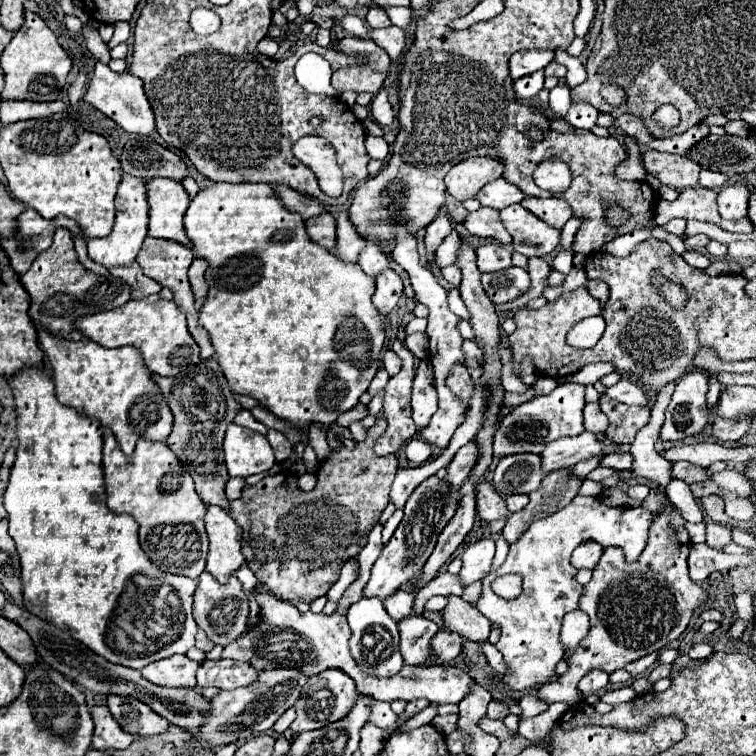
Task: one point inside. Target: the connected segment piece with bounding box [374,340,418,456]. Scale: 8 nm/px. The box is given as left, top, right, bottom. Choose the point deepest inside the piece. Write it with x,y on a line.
396,409

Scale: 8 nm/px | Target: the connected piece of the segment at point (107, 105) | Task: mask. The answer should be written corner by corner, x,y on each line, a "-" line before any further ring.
96,64
94,68
94,78
90,80
88,92
84,96
86,102
96,106
102,114
112,118
120,128
124,128
130,134
136,136
154,136
156,134
156,118
152,112
152,106
144,94
140,78
128,74
128,72
112,72
106,64

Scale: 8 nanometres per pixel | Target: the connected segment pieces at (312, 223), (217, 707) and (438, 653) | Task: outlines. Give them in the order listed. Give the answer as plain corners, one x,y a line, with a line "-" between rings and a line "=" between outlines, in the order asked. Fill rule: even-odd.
324,212
324,214
318,214
314,218
308,218
306,220
306,232
308,236
324,246
326,250
334,250
334,244
336,244
336,220
332,218
332,214
=
266,670
260,672
260,678
256,678
252,686
222,690
216,698
210,700
210,710
204,710
208,720
200,728
200,734
196,736
192,748
216,748
230,742
240,742
238,746
242,746
254,736
254,732
270,730
278,716
294,706
306,680
308,678
304,678
300,670
=
438,630
438,634
432,638
432,662
428,662
428,666
448,664
450,660
454,660
460,654
460,646
462,646
460,634
454,634
448,630

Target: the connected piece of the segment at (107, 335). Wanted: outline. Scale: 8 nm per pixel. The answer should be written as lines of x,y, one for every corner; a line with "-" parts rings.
158,294
144,300
130,300
128,304
110,312
78,318
76,330
104,348
134,346
142,354
146,368
160,376
176,376
188,366
200,362
200,348
186,328
184,312
180,312
172,300
162,300

